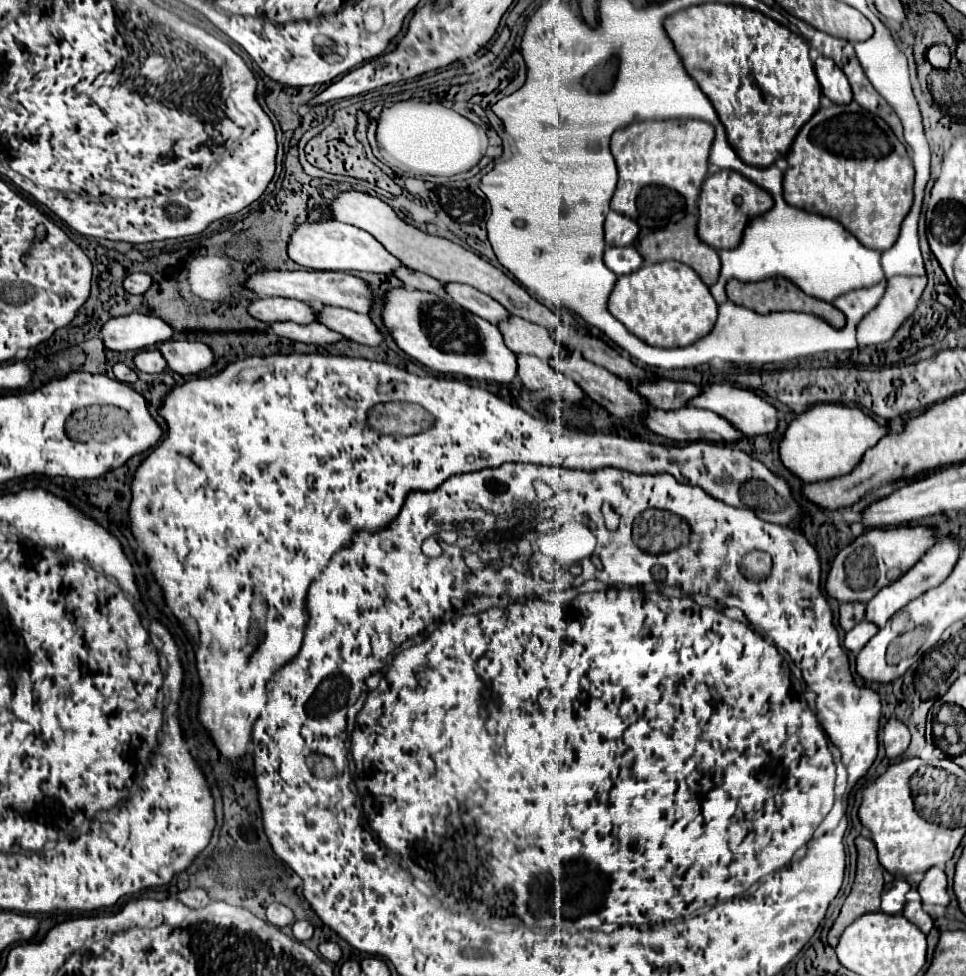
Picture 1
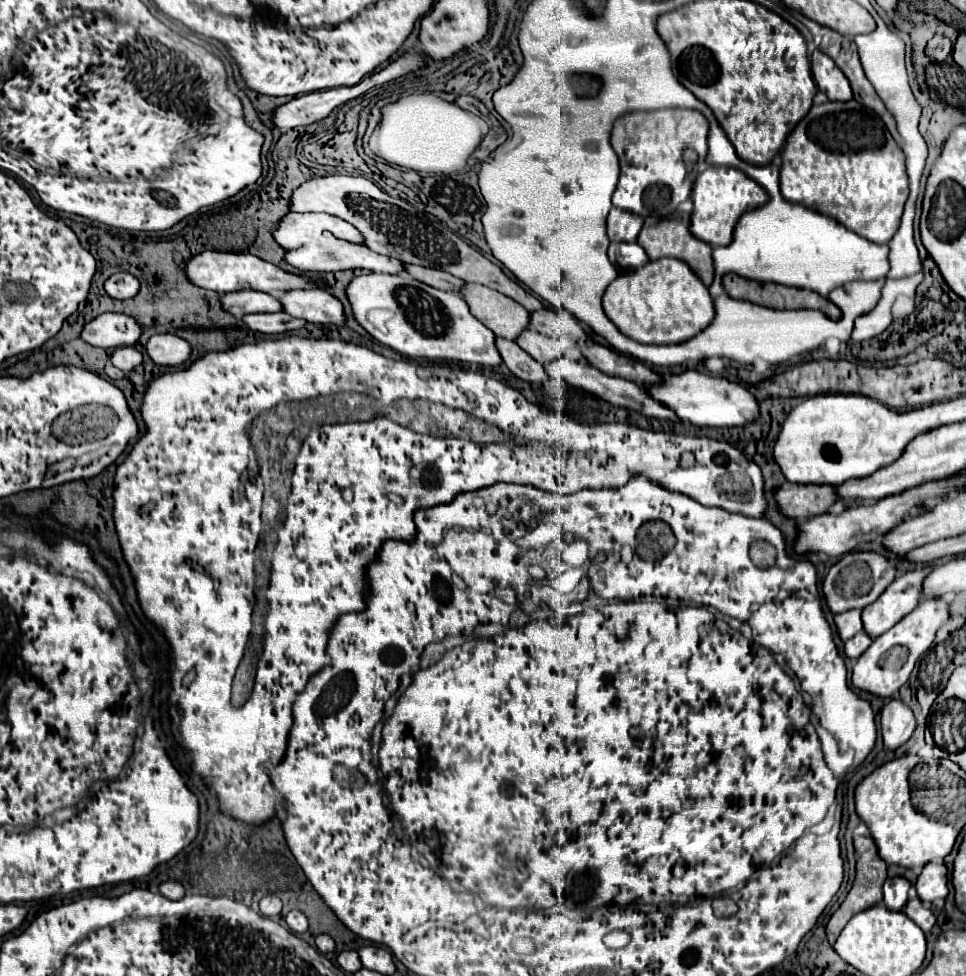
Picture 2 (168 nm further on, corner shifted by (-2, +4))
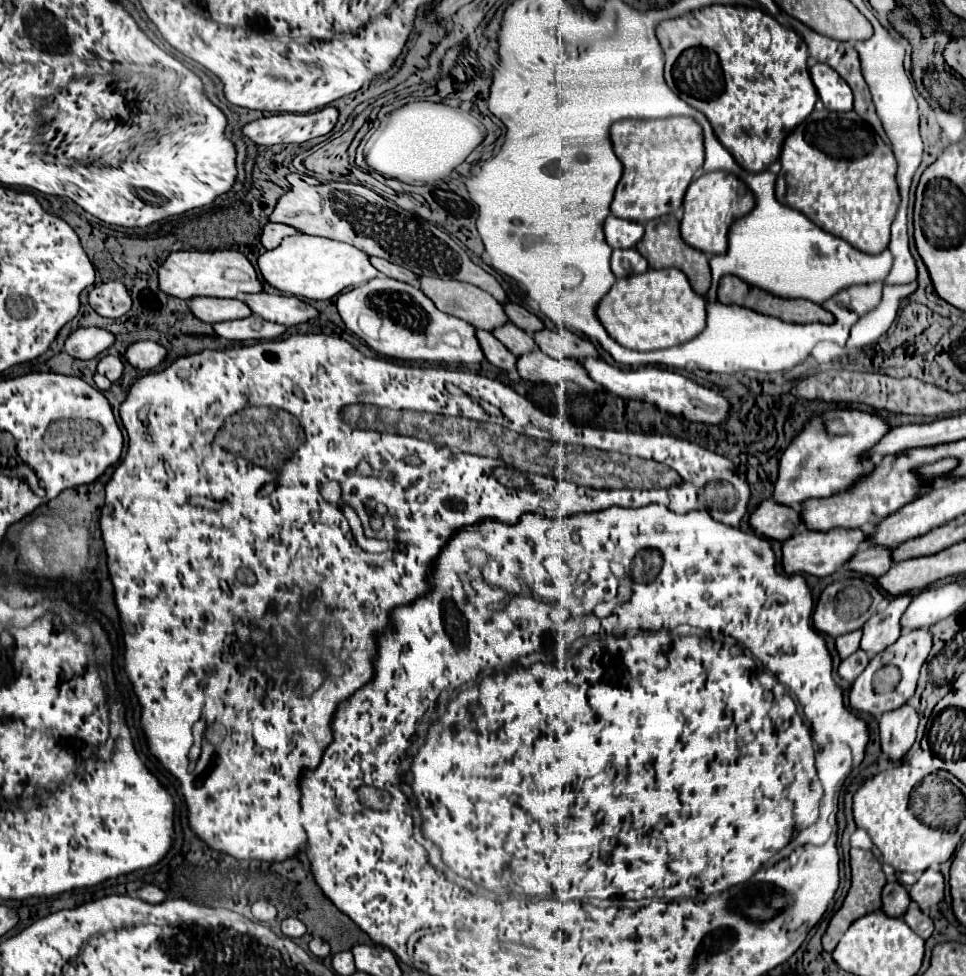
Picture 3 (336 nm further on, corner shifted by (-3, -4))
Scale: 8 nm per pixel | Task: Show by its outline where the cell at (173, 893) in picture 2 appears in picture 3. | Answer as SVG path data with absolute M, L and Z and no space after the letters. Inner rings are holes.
M149 884L149 886L143 886L143 888L139 890L139 898L141 898L141 900L147 900L147 902L151 902L151 904L157 904L157 902L167 900L167 894L165 894L159 886Z

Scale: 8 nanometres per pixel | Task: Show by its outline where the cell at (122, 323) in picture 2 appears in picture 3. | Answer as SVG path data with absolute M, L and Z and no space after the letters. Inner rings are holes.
M79 328L67 342L65 352L79 360L91 360L115 344L115 334L105 328Z

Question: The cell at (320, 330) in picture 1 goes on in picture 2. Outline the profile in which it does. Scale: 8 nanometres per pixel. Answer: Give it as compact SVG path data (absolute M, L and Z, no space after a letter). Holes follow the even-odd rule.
M272 312L272 314L246 314L240 318L246 328L262 334L286 334L292 330L302 328L306 322L294 316L288 316L284 312Z

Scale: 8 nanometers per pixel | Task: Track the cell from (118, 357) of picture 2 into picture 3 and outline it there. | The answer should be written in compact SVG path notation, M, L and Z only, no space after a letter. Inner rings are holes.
M103 356L97 364L97 372L115 382L123 376L123 360L119 356Z

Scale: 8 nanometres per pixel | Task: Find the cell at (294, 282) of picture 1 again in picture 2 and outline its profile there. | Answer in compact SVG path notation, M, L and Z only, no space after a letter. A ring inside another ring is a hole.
M204 250L196 256L192 256L186 266L184 266L186 278L204 290L214 290L214 292L238 292L238 290L258 290L258 292L266 292L270 296L280 296L288 290L296 290L296 288L314 288L312 282L308 282L304 276L296 276L296 274L288 274L284 270L280 270L274 264L268 264L264 260L260 260L258 256L250 254L250 252L216 252L216 250Z

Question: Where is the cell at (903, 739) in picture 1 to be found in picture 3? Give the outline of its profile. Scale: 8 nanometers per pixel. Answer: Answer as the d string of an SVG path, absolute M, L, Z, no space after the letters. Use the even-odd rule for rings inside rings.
M909 704L881 716L881 748L891 760L901 760L913 746L917 736L917 722L917 712Z

